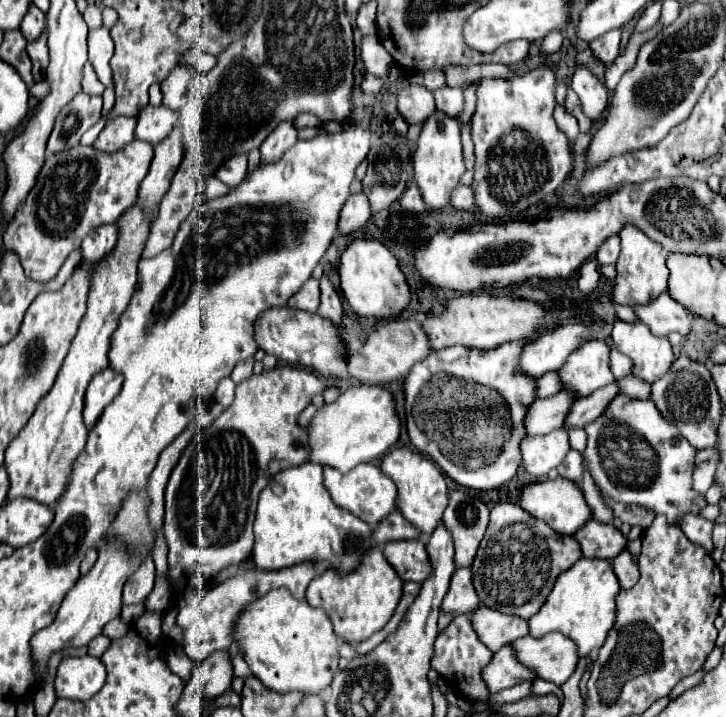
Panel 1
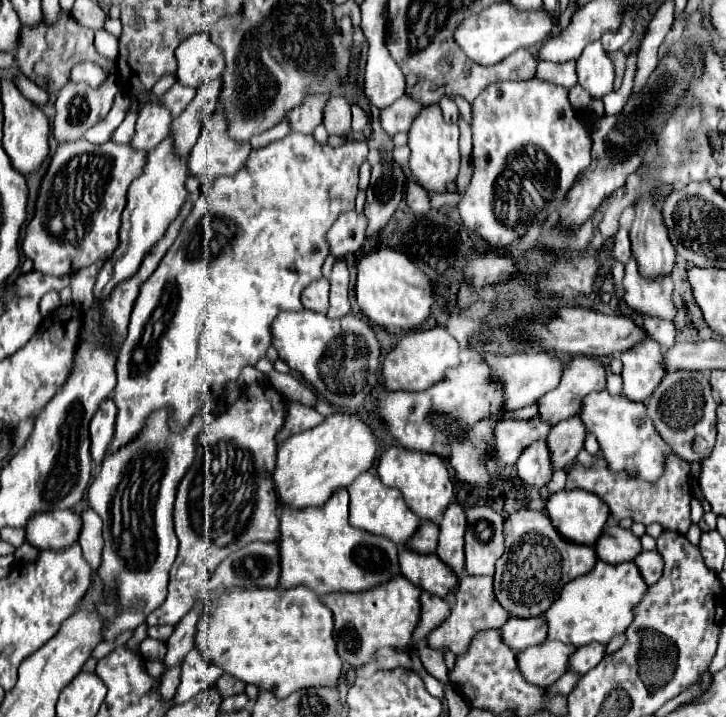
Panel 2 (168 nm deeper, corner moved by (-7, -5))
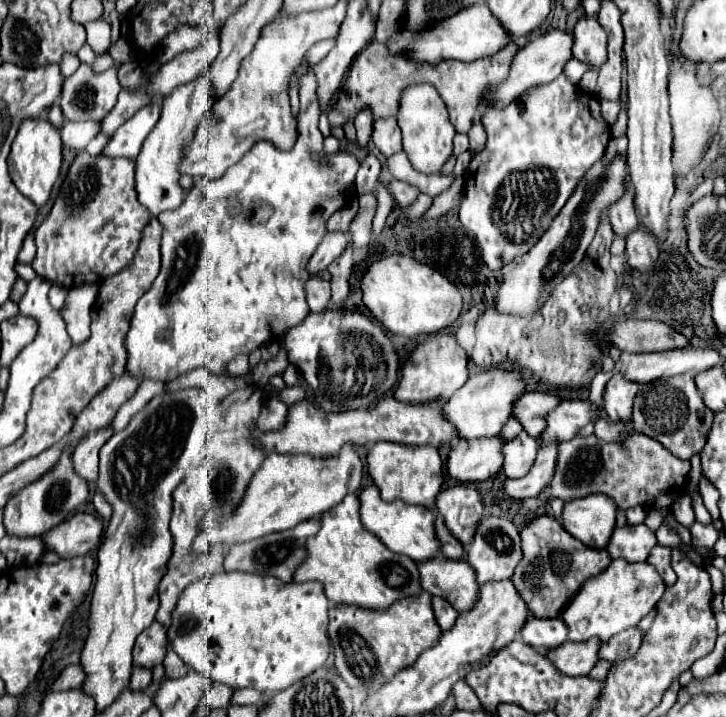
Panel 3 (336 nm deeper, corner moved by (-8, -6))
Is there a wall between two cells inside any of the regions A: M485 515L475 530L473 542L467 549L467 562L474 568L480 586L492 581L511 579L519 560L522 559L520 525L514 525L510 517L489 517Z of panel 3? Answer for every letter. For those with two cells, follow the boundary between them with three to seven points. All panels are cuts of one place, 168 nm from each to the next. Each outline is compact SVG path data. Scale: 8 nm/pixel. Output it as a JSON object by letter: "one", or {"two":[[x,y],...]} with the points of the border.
{"A":"one"}

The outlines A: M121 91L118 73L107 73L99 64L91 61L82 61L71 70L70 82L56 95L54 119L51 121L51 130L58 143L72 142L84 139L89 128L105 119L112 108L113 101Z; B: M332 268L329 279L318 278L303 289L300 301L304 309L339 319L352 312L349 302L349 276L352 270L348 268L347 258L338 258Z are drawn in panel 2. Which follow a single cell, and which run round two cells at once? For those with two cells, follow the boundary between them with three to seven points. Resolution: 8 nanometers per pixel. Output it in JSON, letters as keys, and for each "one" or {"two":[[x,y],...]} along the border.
{"A":{"two":[[108,74],[96,88],[82,81],[70,81]]},"B":{"two":[[328,279],[329,304],[326,315]]}}

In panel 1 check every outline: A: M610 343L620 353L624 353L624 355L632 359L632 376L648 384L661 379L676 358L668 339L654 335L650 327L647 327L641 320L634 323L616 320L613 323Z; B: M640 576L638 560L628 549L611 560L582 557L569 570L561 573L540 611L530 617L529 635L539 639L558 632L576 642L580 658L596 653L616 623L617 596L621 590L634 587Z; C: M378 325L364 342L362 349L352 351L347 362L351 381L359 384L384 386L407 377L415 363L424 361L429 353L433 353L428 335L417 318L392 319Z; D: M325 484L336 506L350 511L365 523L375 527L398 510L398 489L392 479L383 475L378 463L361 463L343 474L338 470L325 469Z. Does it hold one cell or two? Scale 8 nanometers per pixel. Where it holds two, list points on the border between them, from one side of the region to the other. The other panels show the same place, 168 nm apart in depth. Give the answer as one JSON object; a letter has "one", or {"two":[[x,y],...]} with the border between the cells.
{"A":"one","B":{"two":[[611,560],[613,572],[621,589]]},"C":"one","D":"one"}

